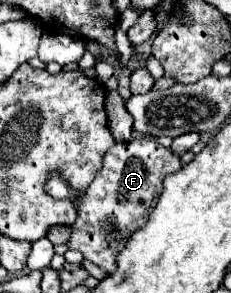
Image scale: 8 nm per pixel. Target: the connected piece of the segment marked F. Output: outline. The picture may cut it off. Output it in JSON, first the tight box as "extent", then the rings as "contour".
{"extent":[45,138,181,276],"contour":[[[137,138],[125,144],[115,144],[109,152],[105,152],[103,168],[87,190],[71,188],[69,182],[61,178],[61,172],[53,170],[53,174],[49,174],[49,182],[45,182],[45,192],[53,200],[69,198],[77,206],[77,220],[71,226],[71,238],[67,246],[71,250],[79,250],[85,260],[97,264],[107,276],[113,274],[117,268],[115,258],[123,248],[117,244],[127,240],[147,222],[163,190],[163,178],[171,172],[177,172],[181,166],[181,156],[173,154],[169,148],[163,148],[157,140]]]}

